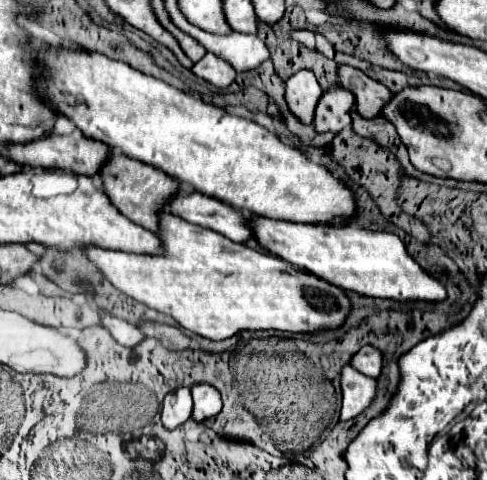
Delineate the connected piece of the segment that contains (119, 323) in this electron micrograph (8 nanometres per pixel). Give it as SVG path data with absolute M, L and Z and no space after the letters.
M100 309L100 313L102 313L102 315L100 315L100 323L110 331L110 335L112 335L120 345L134 347L138 341L144 339L144 333L142 333L136 325L132 325L132 323L128 323L128 321L116 317L116 315L112 315L112 313L106 311L106 309Z

